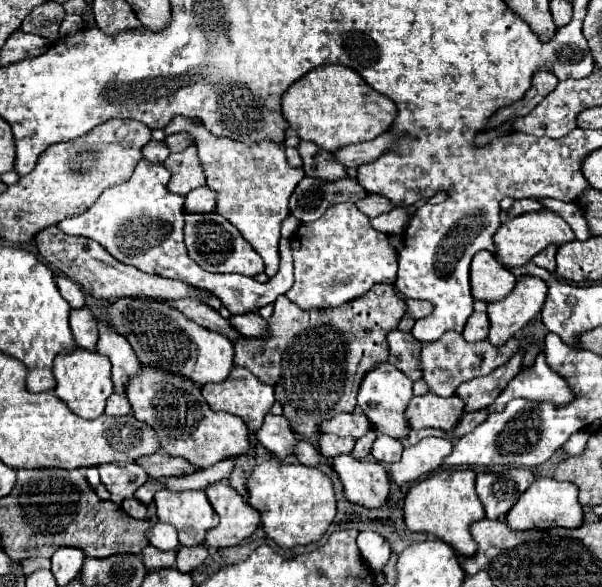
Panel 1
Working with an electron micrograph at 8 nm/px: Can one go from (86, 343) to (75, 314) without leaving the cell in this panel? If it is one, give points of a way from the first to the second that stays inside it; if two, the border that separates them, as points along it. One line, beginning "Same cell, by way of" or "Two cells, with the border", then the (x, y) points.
Same cell, by way of (81, 329)

